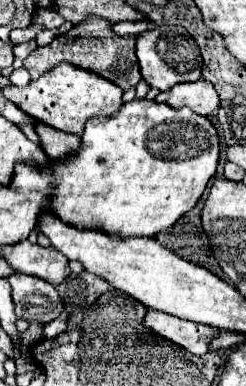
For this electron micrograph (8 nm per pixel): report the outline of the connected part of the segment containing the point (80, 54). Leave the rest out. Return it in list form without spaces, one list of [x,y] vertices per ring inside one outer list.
[[[94,17],[94,23],[84,21],[80,25],[74,25],[68,33],[58,35],[56,39],[52,39],[50,45],[44,47],[36,47],[26,59],[24,59],[24,69],[28,69],[32,79],[38,79],[44,71],[52,69],[56,63],[66,61],[72,63],[80,69],[88,69],[94,71],[96,75],[112,81],[114,85],[118,85],[120,89],[128,91],[132,87],[136,87],[136,83],[142,79],[140,75],[140,67],[136,61],[136,53],[134,53],[134,43],[136,37],[120,37],[114,33],[114,23],[106,21],[102,17]]]

